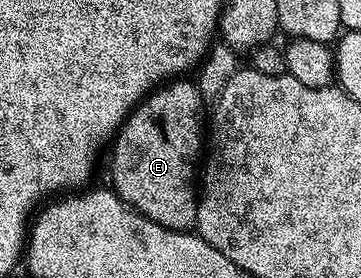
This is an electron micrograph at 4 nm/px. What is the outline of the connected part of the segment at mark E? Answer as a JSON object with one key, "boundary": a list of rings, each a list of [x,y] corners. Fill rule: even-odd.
{"boundary":[[[180,77],[145,95],[111,144],[111,186],[116,194],[138,213],[171,231],[191,232],[196,226],[198,160],[202,155],[200,142],[206,139],[206,100],[199,86],[190,80]]]}

